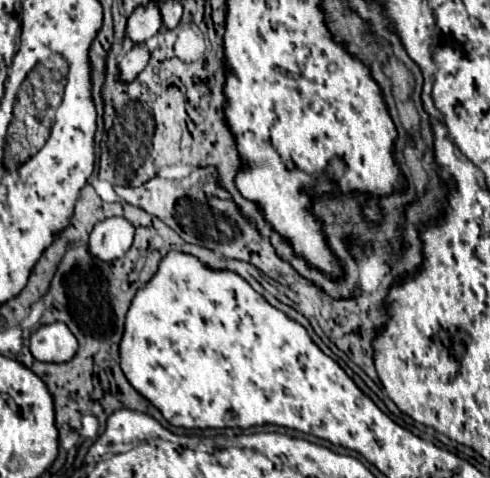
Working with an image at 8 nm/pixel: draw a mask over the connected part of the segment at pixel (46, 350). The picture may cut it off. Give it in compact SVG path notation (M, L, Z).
M63 322L39 326L29 338L29 350L39 362L61 364L75 356L77 340Z

